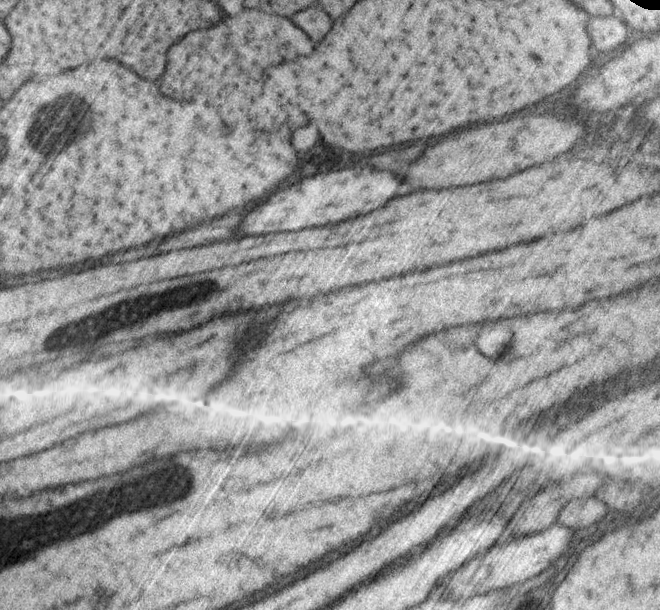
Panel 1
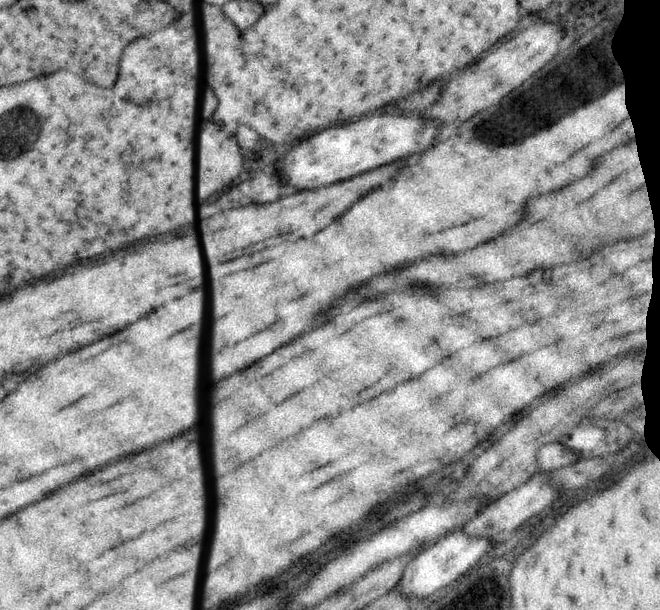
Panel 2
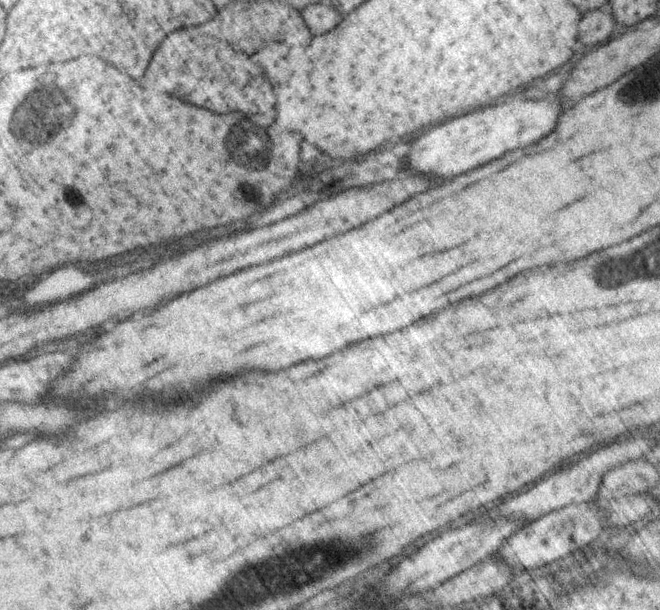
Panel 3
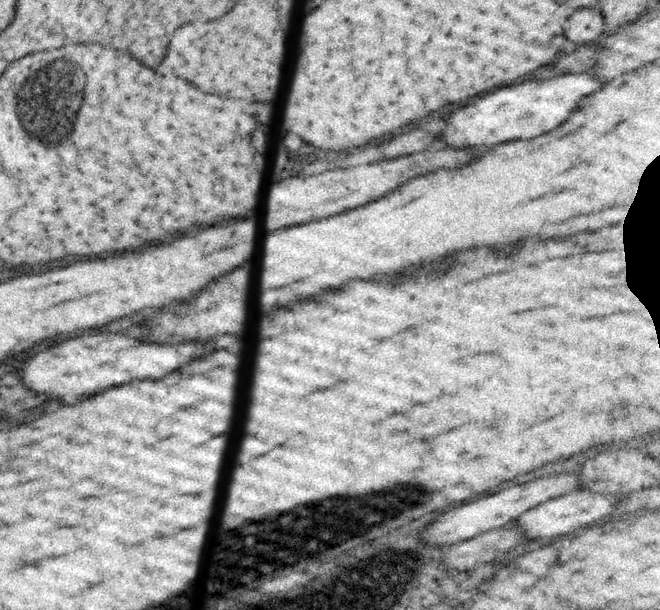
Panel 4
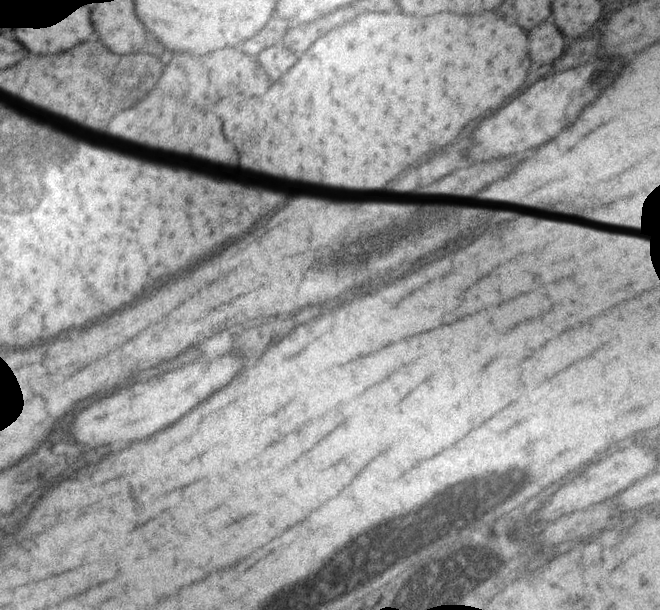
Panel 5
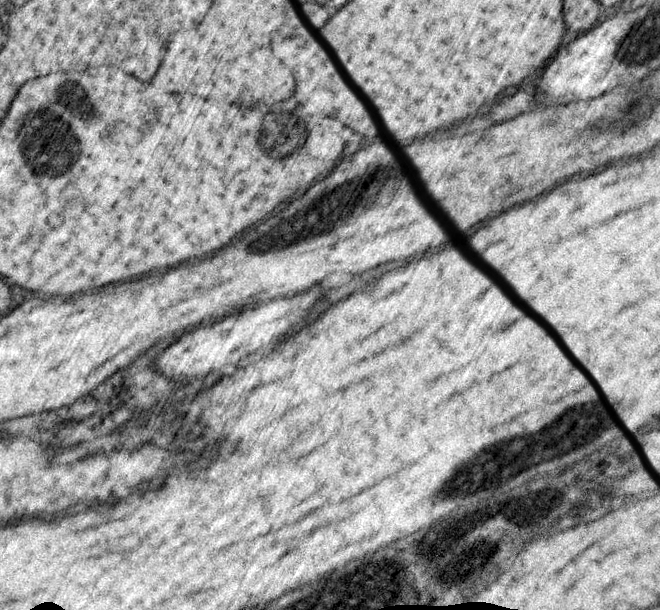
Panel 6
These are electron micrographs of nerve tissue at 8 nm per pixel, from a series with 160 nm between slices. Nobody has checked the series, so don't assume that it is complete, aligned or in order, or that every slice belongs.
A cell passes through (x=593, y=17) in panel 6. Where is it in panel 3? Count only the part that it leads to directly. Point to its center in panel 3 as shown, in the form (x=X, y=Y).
(x=597, y=26)

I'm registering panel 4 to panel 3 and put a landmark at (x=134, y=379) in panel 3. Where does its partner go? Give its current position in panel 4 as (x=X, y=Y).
(x=145, y=366)

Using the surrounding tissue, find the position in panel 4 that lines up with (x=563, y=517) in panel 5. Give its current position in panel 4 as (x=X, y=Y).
(x=525, y=518)

